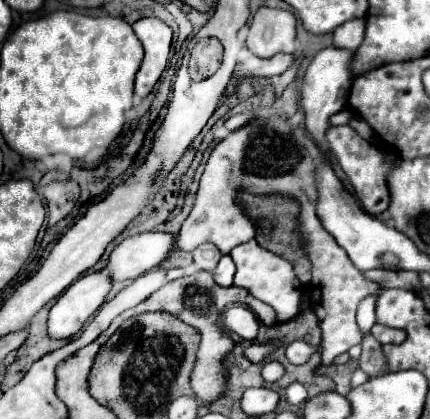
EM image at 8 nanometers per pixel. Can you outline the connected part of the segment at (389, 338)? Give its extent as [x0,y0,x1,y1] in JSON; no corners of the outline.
[372,324,404,345]

